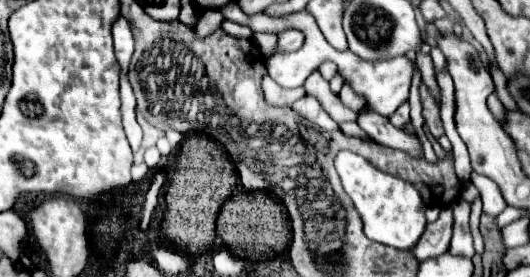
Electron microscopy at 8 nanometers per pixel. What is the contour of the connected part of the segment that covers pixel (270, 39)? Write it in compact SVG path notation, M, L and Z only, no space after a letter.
M255 34L255 46L265 58L277 52L277 34Z

